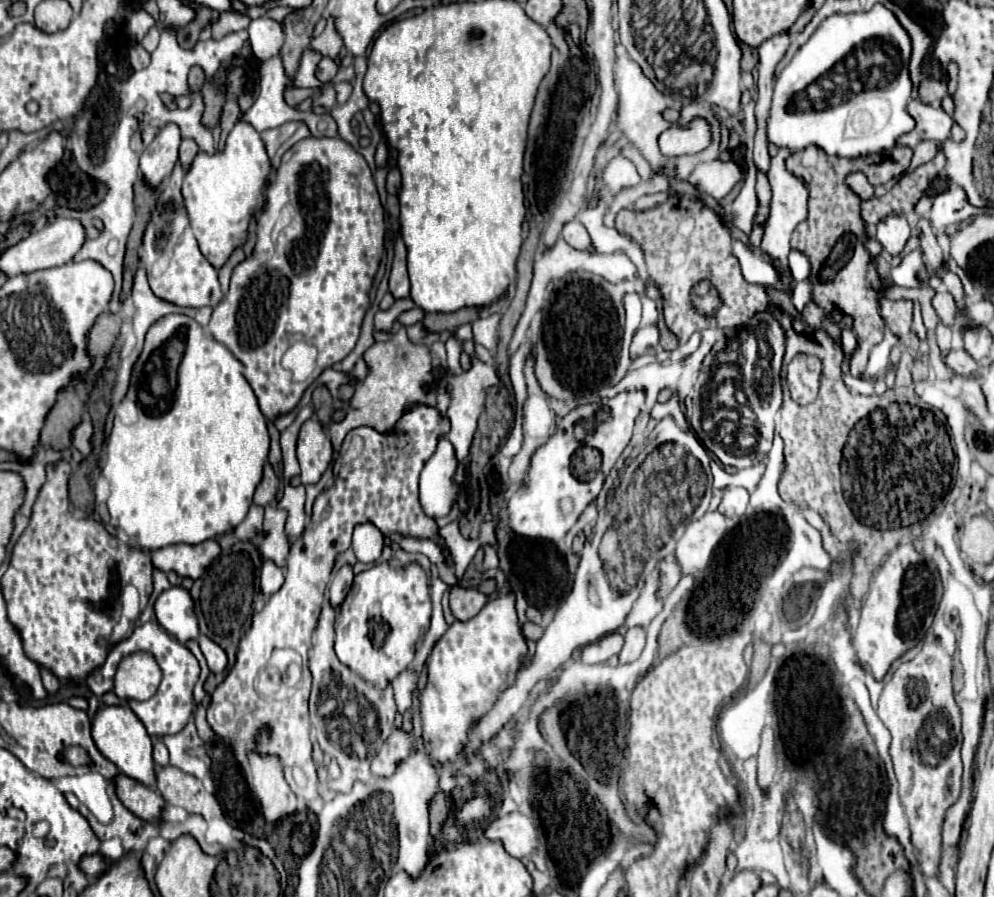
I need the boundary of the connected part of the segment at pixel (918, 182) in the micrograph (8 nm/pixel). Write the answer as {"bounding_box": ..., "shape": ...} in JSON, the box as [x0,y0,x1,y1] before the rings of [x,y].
{"bounding_box":[898,151,946,213],"shape":[[[938,151],[938,155],[932,161],[920,165],[914,173],[900,177],[900,181],[898,181],[898,213],[908,213],[910,209],[914,209],[916,201],[924,195],[930,179],[944,169],[944,163],[946,163],[946,157],[942,151]]]}

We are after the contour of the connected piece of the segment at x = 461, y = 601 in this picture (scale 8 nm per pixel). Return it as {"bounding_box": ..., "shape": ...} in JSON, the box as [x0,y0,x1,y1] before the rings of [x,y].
{"bounding_box":[450,587,486,621],"shape":[[[452,587],[450,593],[450,609],[458,621],[472,619],[486,603],[486,597],[478,589],[462,589]]]}

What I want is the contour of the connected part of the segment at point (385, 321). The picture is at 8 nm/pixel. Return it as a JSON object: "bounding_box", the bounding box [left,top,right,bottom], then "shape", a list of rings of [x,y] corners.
{"bounding_box":[374,299,414,331],"shape":[[[398,299],[390,309],[376,313],[376,317],[374,317],[374,329],[376,331],[392,331],[394,323],[398,321],[398,317],[404,311],[410,311],[410,309],[414,309],[414,301],[412,299]]]}

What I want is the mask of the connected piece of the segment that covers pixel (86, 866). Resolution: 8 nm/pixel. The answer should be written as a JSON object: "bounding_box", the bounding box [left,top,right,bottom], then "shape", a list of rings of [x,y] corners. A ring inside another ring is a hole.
{"bounding_box":[80,854,109,878],"shape":[[[99,854],[86,855],[80,861],[80,868],[87,877],[94,878],[106,872],[109,866],[104,862]]]}

